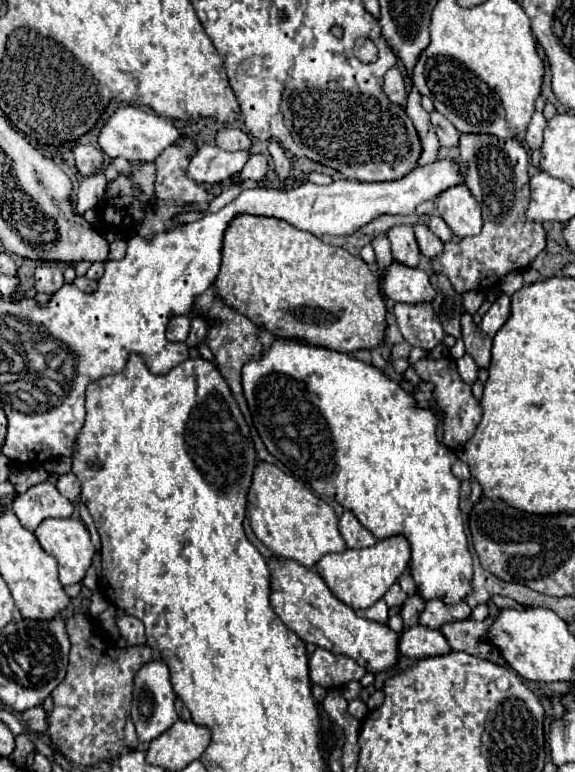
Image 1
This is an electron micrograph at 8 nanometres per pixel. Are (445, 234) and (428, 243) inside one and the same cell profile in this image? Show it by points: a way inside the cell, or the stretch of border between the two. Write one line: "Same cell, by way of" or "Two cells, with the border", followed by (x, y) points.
Two cells, with the border (428, 216), (427, 227), (429, 227), (429, 229), (435, 235), (437, 235), (437, 237), (439, 237), (441, 241), (444, 242)

